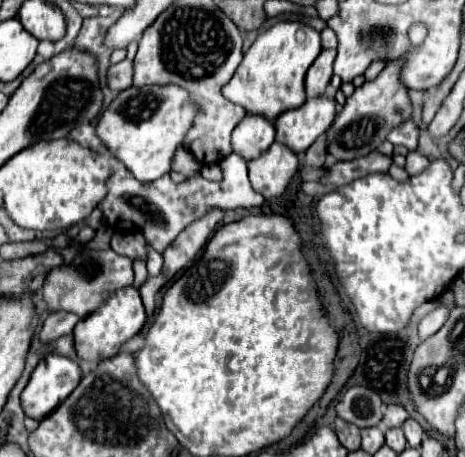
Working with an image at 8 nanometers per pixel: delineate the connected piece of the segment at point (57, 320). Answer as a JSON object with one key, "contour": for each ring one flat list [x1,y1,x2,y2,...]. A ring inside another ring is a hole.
{"contour":[[58,311,58,313,50,313,42,325,42,333,40,339,42,341,54,341,60,335,68,335,74,331,76,323,80,321,78,315,70,315,66,311]]}

